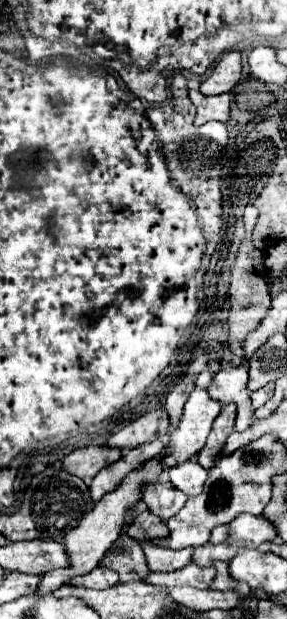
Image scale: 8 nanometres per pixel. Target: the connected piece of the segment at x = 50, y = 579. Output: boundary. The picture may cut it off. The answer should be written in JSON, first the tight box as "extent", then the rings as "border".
{"extent":[37,458,163,594],"border":[[[153,458],[151,462],[145,462],[141,466],[141,470],[133,470],[131,474],[127,474],[127,478],[123,478],[123,482],[117,486],[117,490],[113,490],[111,494],[105,494],[91,510],[91,514],[87,514],[87,518],[83,518],[83,522],[79,522],[79,526],[75,526],[75,530],[71,530],[67,536],[65,536],[65,546],[67,546],[67,552],[69,552],[69,560],[71,560],[71,566],[67,568],[57,568],[57,570],[51,570],[47,574],[41,576],[41,584],[39,584],[39,590],[37,594],[51,594],[55,592],[59,586],[67,584],[71,578],[75,576],[83,576],[87,574],[91,568],[95,568],[103,556],[115,546],[123,526],[125,526],[125,516],[127,516],[127,510],[133,508],[143,496],[141,496],[141,490],[151,484],[151,482],[159,482],[159,476],[163,472],[163,464],[159,458]]]}

